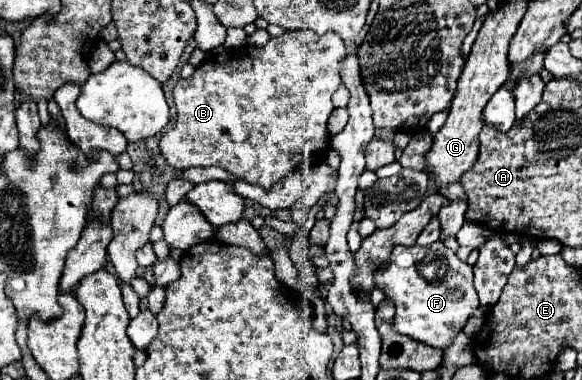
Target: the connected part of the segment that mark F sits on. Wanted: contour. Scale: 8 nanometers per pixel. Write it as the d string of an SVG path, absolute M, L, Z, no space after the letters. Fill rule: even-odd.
M440 240L430 244L430 248L396 246L392 252L392 262L384 270L378 270L376 286L384 290L386 298L390 298L396 304L394 328L400 334L406 334L418 342L424 342L440 350L446 350L454 342L454 338L464 330L468 318L480 306L476 290L472 286L472 266L458 260L458 256L452 250L448 250ZM428 254L436 254L444 258L444 262L448 264L444 280L428 282L420 274L422 258L426 258Z

